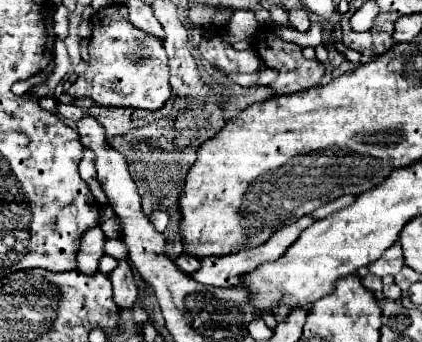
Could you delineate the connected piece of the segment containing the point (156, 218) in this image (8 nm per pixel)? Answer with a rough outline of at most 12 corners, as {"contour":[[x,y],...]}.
{"contour":[[156,210],[149,215],[149,221],[157,231],[163,233],[169,215]]}

